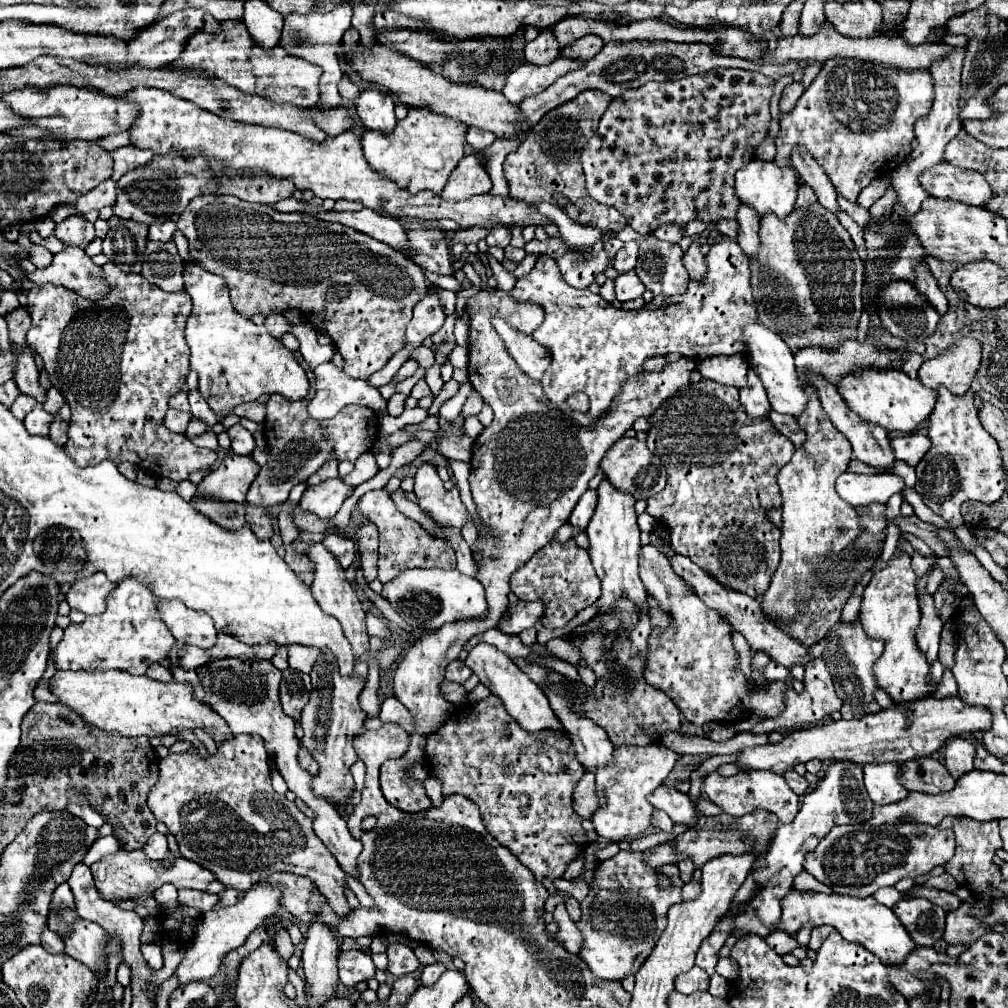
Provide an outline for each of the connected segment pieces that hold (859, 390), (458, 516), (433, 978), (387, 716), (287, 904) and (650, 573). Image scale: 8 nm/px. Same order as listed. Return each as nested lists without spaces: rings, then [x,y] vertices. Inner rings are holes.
[[[865,368],[855,370],[839,380],[837,384],[839,394],[843,400],[859,414],[863,420],[883,426],[885,430],[899,430],[899,432],[911,432],[915,430],[923,420],[929,418],[929,414],[935,408],[937,392],[931,388],[925,388],[919,384],[919,380],[911,380],[905,372],[897,368]]]
[[[423,464],[417,474],[415,474],[415,496],[419,498],[419,506],[431,514],[431,518],[441,524],[441,526],[455,526],[457,530],[461,530],[461,526],[465,524],[467,518],[467,508],[463,506],[461,498],[459,498],[459,490],[445,490],[443,488],[443,480],[437,474],[437,468],[433,464]]]
[[[443,962],[425,966],[423,972],[421,972],[421,986],[433,986],[443,972],[445,972],[445,964],[443,964]]]
[[[387,698],[387,700],[383,702],[381,712],[379,712],[379,718],[381,718],[383,722],[399,724],[399,726],[401,726],[405,732],[409,732],[409,734],[413,734],[413,730],[415,730],[415,718],[413,718],[411,712],[409,712],[403,704],[399,704],[399,700],[395,700],[395,698]]]
[[[275,872],[265,880],[265,884],[279,888],[281,906],[291,916],[295,916],[299,922],[309,922],[311,918],[315,918],[307,912],[307,900],[309,900],[311,890],[315,888],[315,884],[309,878],[293,876],[293,874],[285,874],[285,872]]]
[[[651,544],[643,546],[639,552],[639,574],[645,590],[671,616],[671,626],[665,632],[653,630],[649,638],[643,676],[651,686],[661,688],[675,702],[681,714],[695,726],[717,720],[741,720],[751,714],[775,718],[783,712],[785,682],[767,682],[757,690],[743,678],[741,672],[733,672],[737,654],[727,620],[707,608],[687,586],[687,582],[675,576],[669,560],[659,556],[659,550]]]

